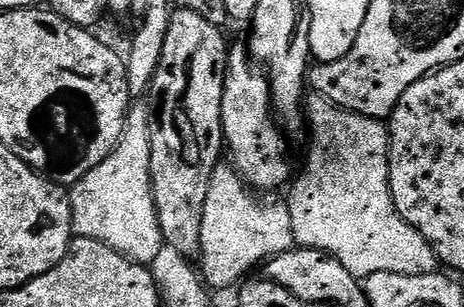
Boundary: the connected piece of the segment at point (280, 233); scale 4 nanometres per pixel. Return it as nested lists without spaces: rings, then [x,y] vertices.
[[[220,164],[212,172],[204,224],[200,228],[200,273],[211,291],[237,287],[253,266],[261,267],[292,248],[289,205],[277,206],[254,197],[258,197],[255,191],[243,182],[233,166]]]

